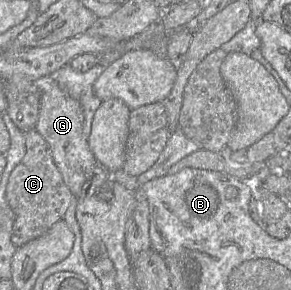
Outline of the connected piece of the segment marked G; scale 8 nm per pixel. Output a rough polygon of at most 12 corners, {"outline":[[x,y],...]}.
{"outline":[[52,77],[40,90],[35,129],[78,198],[98,165],[81,105]]}

